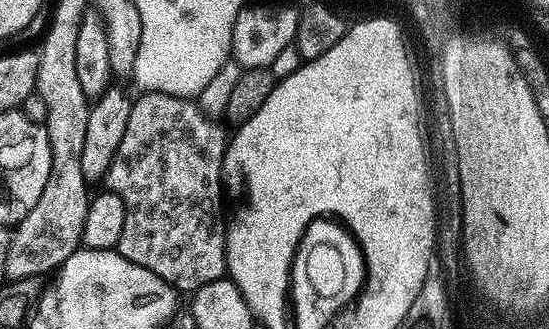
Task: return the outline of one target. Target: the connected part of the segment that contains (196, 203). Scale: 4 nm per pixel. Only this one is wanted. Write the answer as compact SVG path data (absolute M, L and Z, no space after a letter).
M143 93L139 98L136 96L131 103L129 123L125 123L125 136L121 138L121 147L117 147L115 158L105 178L106 188L112 193L119 193L125 203L125 228L121 231L121 239L117 246L119 253L125 255L125 259L153 271L153 275L165 279L165 283L169 283L183 295L190 295L196 289L205 287L205 283L218 281L227 273L228 222L225 220L225 213L223 217L223 201L225 202L223 156L227 150L229 137L228 134L223 134L224 126L219 124L218 120L206 117L194 100L164 93Z

